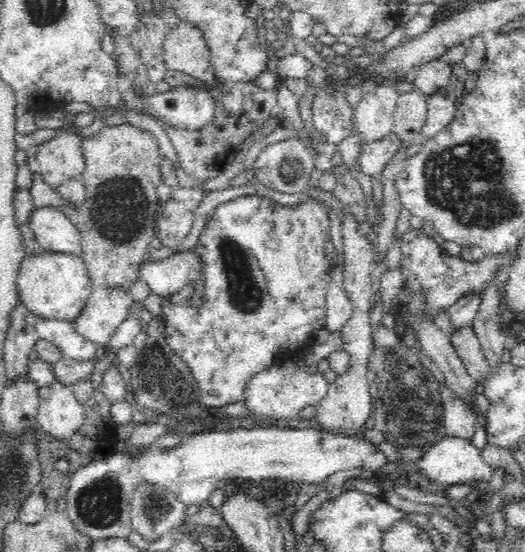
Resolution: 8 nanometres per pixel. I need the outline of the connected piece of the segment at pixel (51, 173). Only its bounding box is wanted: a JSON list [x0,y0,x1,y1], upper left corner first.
[32,128,85,189]

